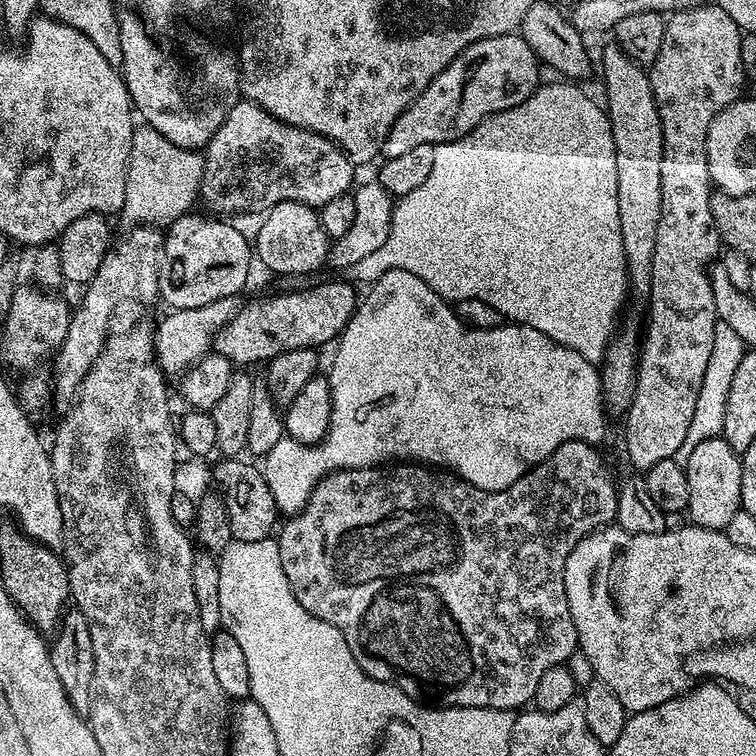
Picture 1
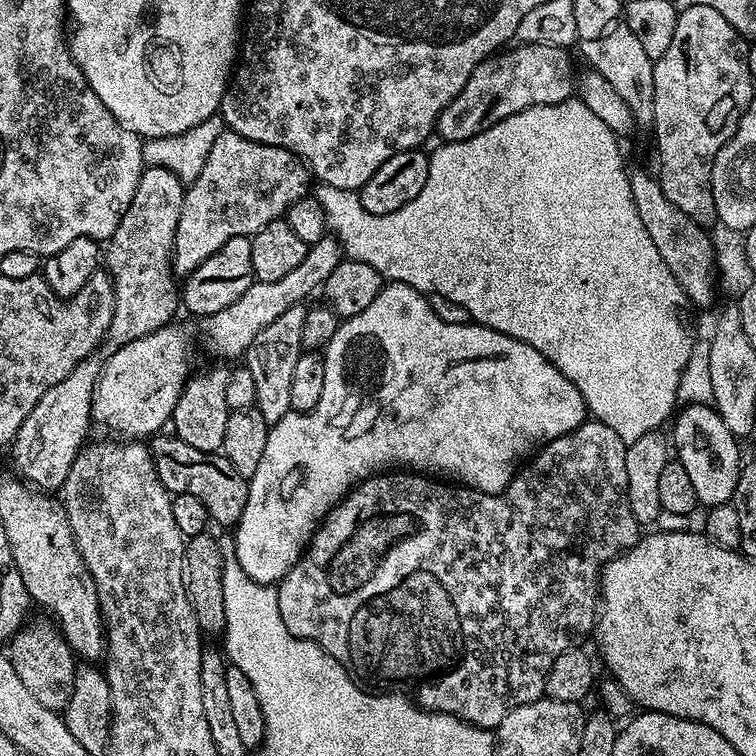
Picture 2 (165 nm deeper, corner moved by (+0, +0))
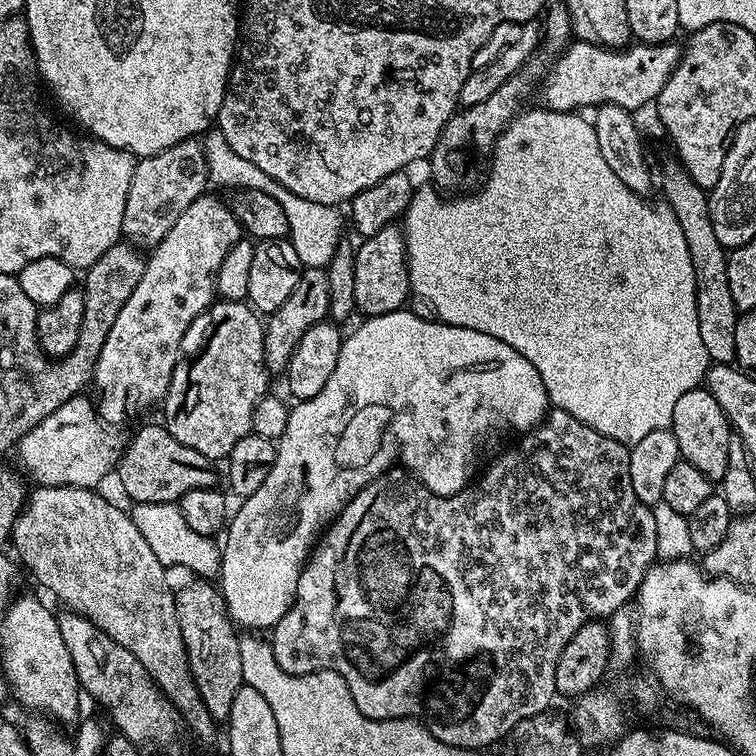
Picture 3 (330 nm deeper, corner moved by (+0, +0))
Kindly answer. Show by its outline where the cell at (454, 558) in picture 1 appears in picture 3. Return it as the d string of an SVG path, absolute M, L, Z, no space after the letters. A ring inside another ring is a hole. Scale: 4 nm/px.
M552 408L548 415L532 431L523 433L517 440L520 441L517 442L516 448L506 449L488 469L485 467L468 487L453 496L434 494L417 476L412 475L411 472L399 466L383 472L377 480L371 480L336 515L336 519L328 525L318 543L313 547L308 563L304 565L302 574L298 578L298 590L290 610L276 623L275 628L271 629L270 643L274 654L274 662L278 662L278 666L282 670L286 670L286 674L291 676L305 676L311 672L321 672L322 670L337 672L346 682L346 686L354 698L354 706L358 706L358 710L362 710L362 714L366 714L366 718L374 718L375 720L407 720L411 718L419 720L425 728L430 730L430 734L434 738L438 738L438 742L446 742L455 748L479 750L479 748L486 747L487 744L497 743L496 745L499 745L507 737L508 733L514 730L514 726L518 726L518 722L522 722L531 716L537 716L540 712L549 711L553 707L552 699L557 699L558 696L554 674L558 666L558 658L562 654L562 650L566 650L566 642L570 642L570 638L574 638L574 634L578 634L578 630L583 624L603 621L614 614L620 607L627 605L635 597L636 592L640 588L642 578L658 560L655 548L657 545L657 527L654 526L652 508L647 504L643 504L638 498L638 494L634 494L634 485L630 482L629 445L618 442L614 438L610 438L606 434L586 426L586 422L578 422L578 418L574 418L574 414L566 414L566 410L561 408Z

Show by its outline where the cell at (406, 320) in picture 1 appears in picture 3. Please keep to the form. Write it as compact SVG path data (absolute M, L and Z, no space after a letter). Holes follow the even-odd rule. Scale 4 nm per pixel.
M401 310L398 312L391 312L390 314L378 314L377 316L369 316L359 321L361 324L353 330L352 333L347 333L344 336L342 342L342 350L338 354L338 366L334 366L334 374L330 374L330 379L327 380L326 386L322 386L322 390L318 394L314 394L314 398L309 400L299 401L289 411L288 421L286 422L286 430L280 435L279 441L276 444L276 457L274 458L274 466L270 466L270 474L266 474L266 482L262 482L262 486L258 486L258 490L254 490L254 494L243 497L240 509L235 509L234 515L231 517L230 523L226 528L226 535L222 540L222 551L220 554L220 574L218 577L218 587L220 593L224 596L224 601L228 603L228 613L232 615L233 624L244 628L265 628L265 630L271 630L275 628L276 623L287 614L290 610L290 606L294 602L296 597L296 591L298 590L298 578L302 574L304 565L308 563L308 558L312 554L314 545L319 541L322 533L327 529L328 525L336 519L336 515L348 505L357 494L370 483L371 480L377 480L377 478L399 465L399 467L409 471L412 475L417 476L420 481L429 488L434 494L439 496L453 496L458 494L462 489L468 487L472 483L474 477L477 475L480 464L480 451L495 438L496 432L516 432L515 434L523 434L525 432L532 431L550 411L550 405L548 402L548 395L546 394L546 386L542 386L542 374L538 374L538 370L534 370L534 366L530 366L530 362L526 362L526 358L522 358L522 354L518 354L518 350L514 350L514 346L506 346L506 342L502 342L498 338L490 338L490 334L482 334L478 330L466 330L462 326L450 326L449 324L441 324L439 320L427 320L426 318L418 318L417 314L410 312L409 310Z

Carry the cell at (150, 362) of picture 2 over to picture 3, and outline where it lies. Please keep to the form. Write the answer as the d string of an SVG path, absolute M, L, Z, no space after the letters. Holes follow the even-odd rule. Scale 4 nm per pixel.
M81 394L70 398L54 414L42 418L34 430L24 435L14 448L27 479L45 488L74 486L95 489L108 475L113 475L126 447L125 437L120 437L115 427L105 424L95 403Z

